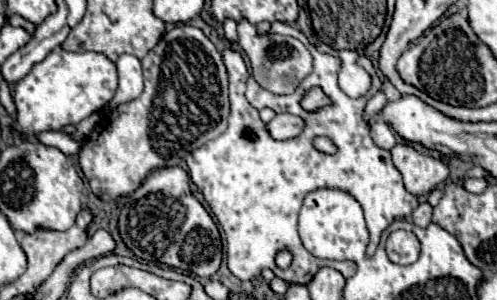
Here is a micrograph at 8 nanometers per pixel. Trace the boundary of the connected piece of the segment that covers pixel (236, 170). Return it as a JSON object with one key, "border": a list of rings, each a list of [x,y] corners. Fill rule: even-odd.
{"border":[[[272,23],[270,33],[285,34],[300,39],[308,51],[314,57],[314,71],[302,81],[302,85],[290,93],[290,95],[274,95],[270,91],[264,91],[254,79],[248,81],[246,91],[246,79],[248,69],[242,61],[242,55],[234,49],[222,51],[222,59],[230,77],[230,115],[228,115],[228,129],[212,141],[206,141],[202,147],[194,149],[190,157],[186,157],[188,173],[194,185],[202,191],[206,203],[210,205],[212,213],[216,215],[218,223],[222,225],[226,233],[226,259],[228,269],[242,281],[254,279],[260,275],[264,267],[272,269],[276,277],[284,279],[286,283],[310,283],[314,273],[320,267],[334,267],[344,277],[352,277],[356,271],[356,263],[342,263],[342,261],[326,261],[318,259],[312,253],[308,253],[298,237],[298,211],[302,207],[302,199],[306,193],[320,189],[320,187],[338,187],[350,191],[358,203],[364,209],[364,217],[370,229],[370,245],[366,249],[366,255],[372,257],[382,231],[394,221],[394,219],[406,219],[410,217],[412,209],[418,205],[416,195],[408,193],[400,171],[394,167],[390,151],[378,147],[370,139],[370,123],[364,121],[364,107],[370,97],[374,97],[380,91],[380,79],[376,75],[374,65],[368,57],[360,57],[358,63],[370,71],[372,87],[364,97],[352,99],[338,87],[338,71],[342,61],[338,57],[332,57],[328,53],[320,53],[306,35],[296,27],[288,23]],[[310,87],[322,87],[324,93],[334,101],[332,107],[324,107],[318,113],[308,113],[298,105],[298,97],[302,97]],[[270,107],[276,113],[292,113],[304,119],[306,127],[300,137],[290,141],[274,141],[268,131],[264,129],[264,123],[258,115],[258,109]],[[316,135],[326,135],[334,139],[338,153],[336,155],[324,155],[312,147],[312,139]],[[278,249],[290,249],[294,255],[294,261],[288,271],[280,269],[274,263],[274,255]]]}

